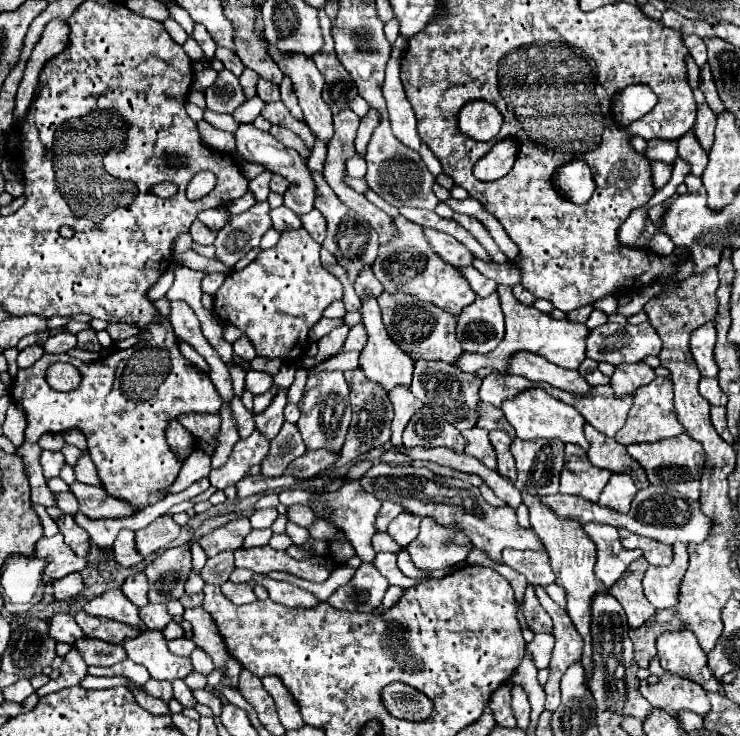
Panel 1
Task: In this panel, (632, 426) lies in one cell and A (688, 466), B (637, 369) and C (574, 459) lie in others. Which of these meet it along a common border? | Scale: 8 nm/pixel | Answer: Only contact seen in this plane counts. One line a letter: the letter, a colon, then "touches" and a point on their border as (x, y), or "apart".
A: touches (649, 441)
B: touches (644, 385)
C: apart

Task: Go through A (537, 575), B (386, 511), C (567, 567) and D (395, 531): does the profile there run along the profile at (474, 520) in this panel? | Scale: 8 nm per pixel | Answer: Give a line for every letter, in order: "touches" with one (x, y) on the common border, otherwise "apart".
A: touches (518, 548)
B: touches (394, 502)
C: touches (537, 537)
D: touches (412, 514)

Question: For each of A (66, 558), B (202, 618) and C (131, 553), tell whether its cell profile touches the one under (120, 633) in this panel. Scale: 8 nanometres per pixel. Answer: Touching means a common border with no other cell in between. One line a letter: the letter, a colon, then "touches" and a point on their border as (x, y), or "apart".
A: apart
B: apart
C: apart

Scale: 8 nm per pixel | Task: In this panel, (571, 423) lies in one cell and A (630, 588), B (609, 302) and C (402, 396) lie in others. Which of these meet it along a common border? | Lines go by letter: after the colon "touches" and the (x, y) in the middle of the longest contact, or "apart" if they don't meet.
A: apart
B: apart
C: apart

